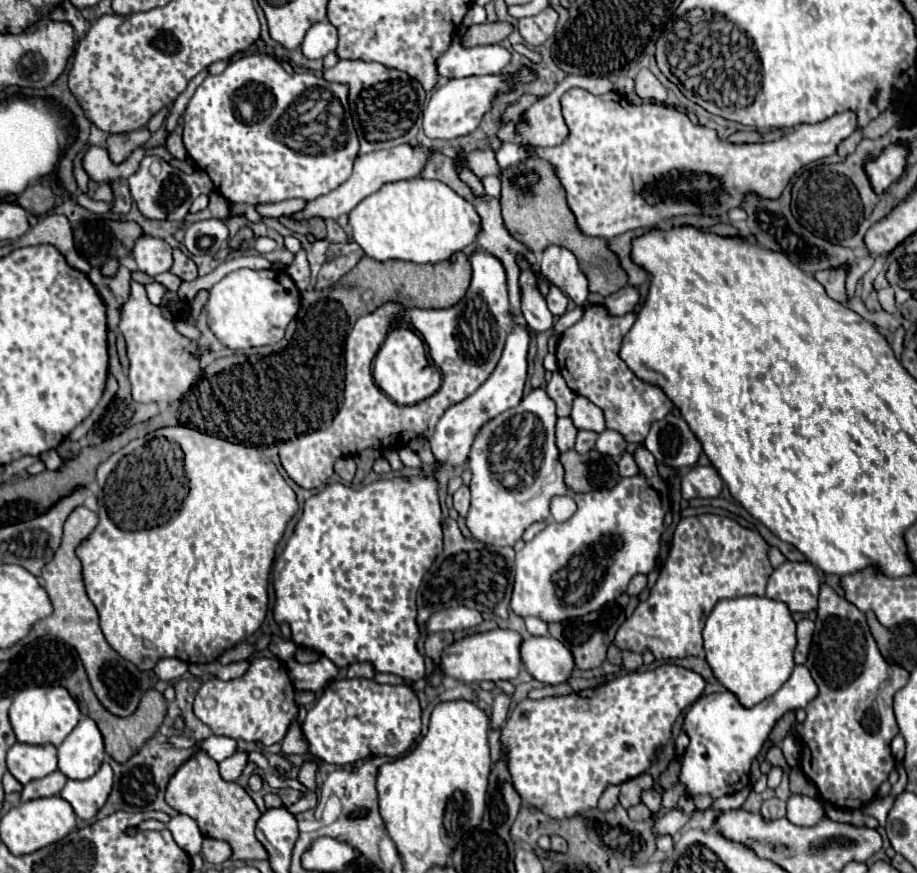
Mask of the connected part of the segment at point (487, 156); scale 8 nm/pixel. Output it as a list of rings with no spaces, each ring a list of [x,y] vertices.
[[[477,148],[477,150],[473,150],[473,152],[467,156],[467,164],[471,166],[471,170],[473,170],[479,178],[501,172],[501,168],[499,168],[499,164],[497,164],[497,160],[495,160],[493,148]]]

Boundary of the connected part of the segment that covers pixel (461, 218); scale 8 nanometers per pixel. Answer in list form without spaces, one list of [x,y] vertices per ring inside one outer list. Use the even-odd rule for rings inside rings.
[[[423,178],[385,184],[349,214],[349,224],[355,242],[369,258],[407,260],[415,264],[449,260],[453,254],[473,244],[481,230],[481,218],[473,204],[455,194],[447,184]]]

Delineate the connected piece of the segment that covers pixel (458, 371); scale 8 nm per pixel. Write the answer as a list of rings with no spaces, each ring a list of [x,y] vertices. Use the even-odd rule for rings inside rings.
[[[483,250],[475,252],[469,262],[473,266],[473,278],[467,290],[469,298],[465,296],[459,304],[447,310],[421,310],[407,308],[401,302],[385,302],[355,322],[345,342],[345,400],[331,426],[278,443],[283,468],[301,488],[323,488],[333,476],[335,460],[341,456],[355,456],[367,448],[377,446],[381,450],[401,448],[419,436],[431,438],[433,428],[443,412],[471,396],[491,376],[501,358],[505,338],[513,322],[507,298],[505,270],[495,256]],[[395,326],[409,326],[415,330],[425,340],[431,362],[443,374],[441,388],[433,396],[413,406],[399,406],[385,394],[379,394],[379,388],[371,376],[373,358],[389,330]]]

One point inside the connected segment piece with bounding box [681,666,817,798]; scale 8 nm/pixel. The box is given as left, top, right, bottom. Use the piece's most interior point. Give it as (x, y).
(725, 737)

